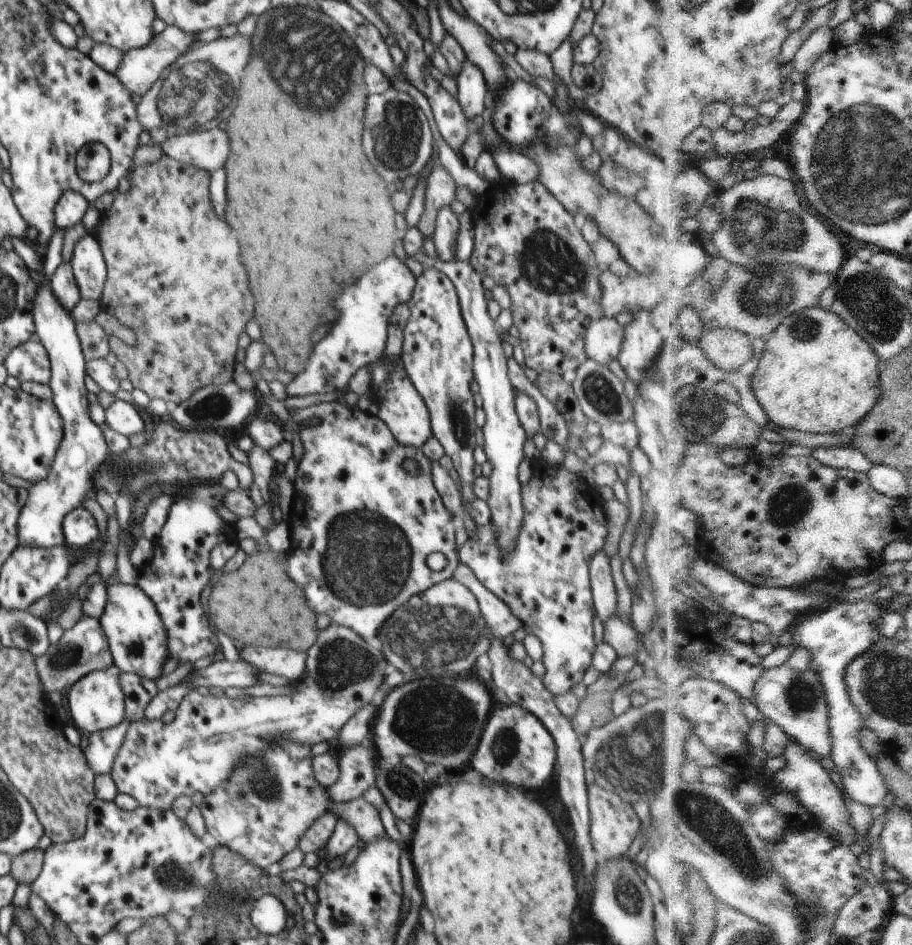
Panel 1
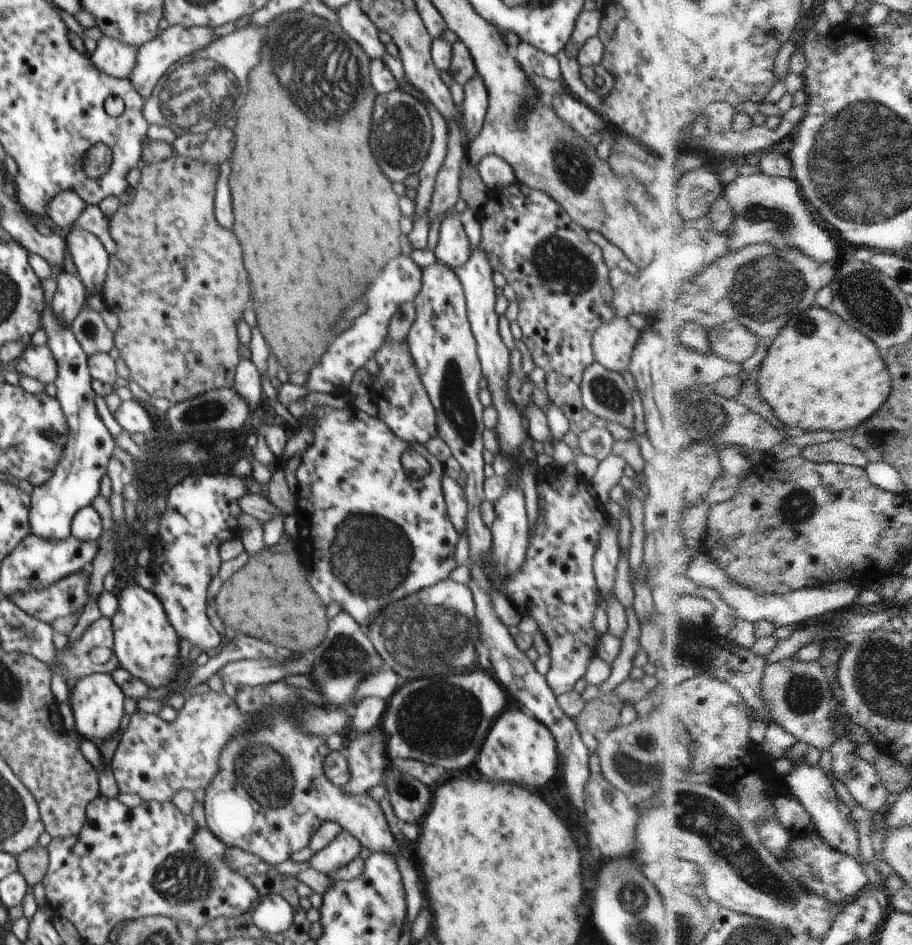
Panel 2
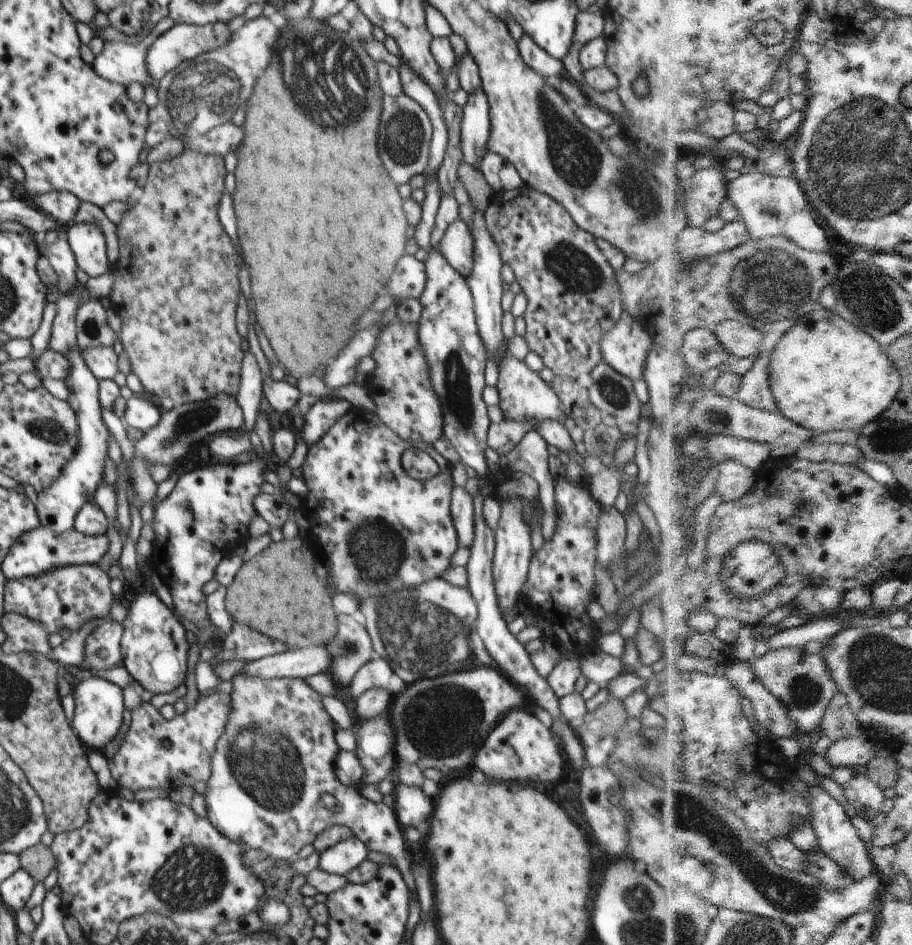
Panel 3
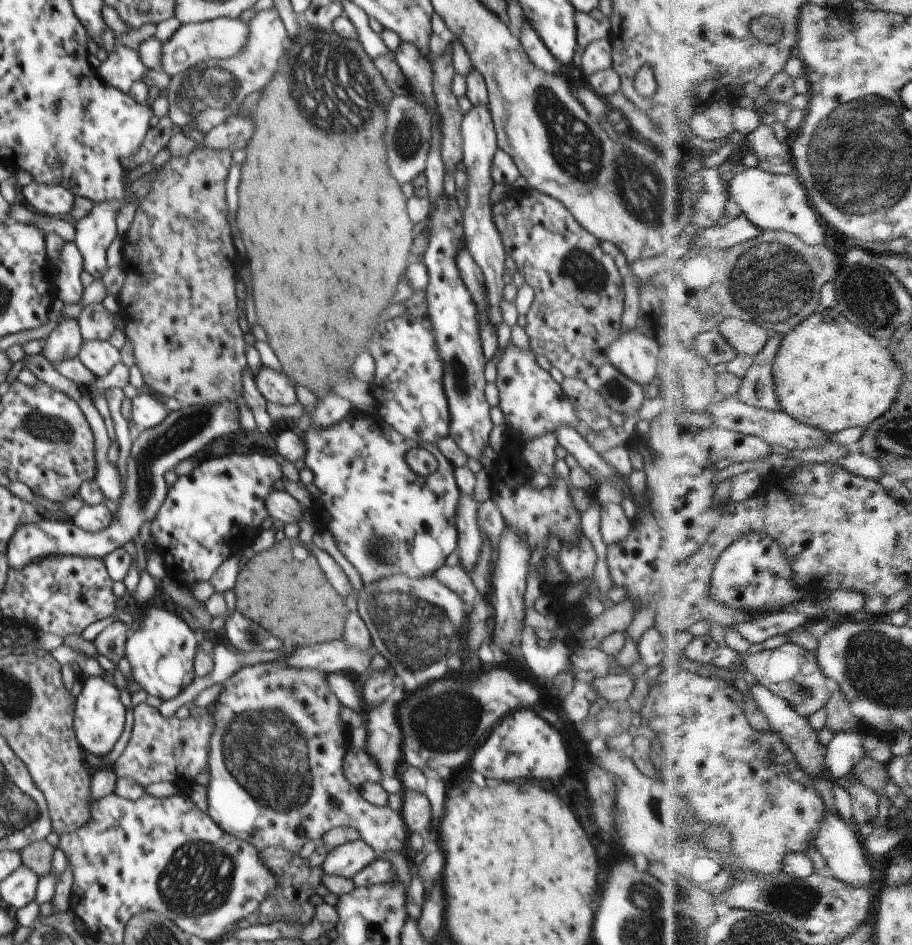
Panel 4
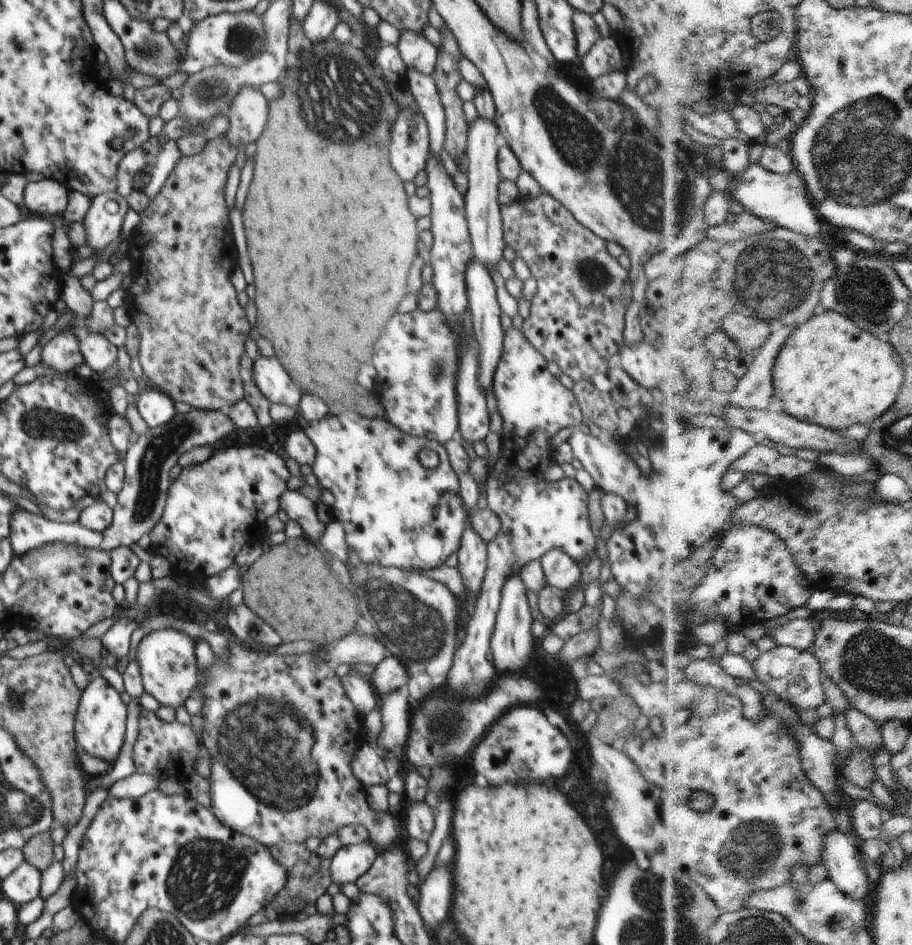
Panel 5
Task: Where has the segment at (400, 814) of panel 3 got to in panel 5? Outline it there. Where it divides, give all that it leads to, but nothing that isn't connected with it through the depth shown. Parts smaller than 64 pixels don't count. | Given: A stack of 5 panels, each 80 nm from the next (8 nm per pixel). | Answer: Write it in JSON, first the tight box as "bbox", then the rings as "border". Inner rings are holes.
{"bbox":[402,801,435,842],"border":[[[425,801],[405,803],[404,807],[406,818],[402,821],[406,828],[406,837],[427,842],[435,827],[434,811]]]}

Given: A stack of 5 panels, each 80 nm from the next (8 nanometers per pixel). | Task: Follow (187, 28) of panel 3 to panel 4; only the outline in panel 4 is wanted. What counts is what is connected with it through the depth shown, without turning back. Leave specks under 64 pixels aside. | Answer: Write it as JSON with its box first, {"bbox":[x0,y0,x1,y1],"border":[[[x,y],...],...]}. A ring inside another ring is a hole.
{"bbox":[161,17,250,76],"border":[[[220,17],[201,23],[186,23],[170,40],[163,43],[161,70],[169,76],[186,76],[193,73],[197,64],[209,59],[231,59],[245,49],[250,34],[250,23],[239,18]]]}

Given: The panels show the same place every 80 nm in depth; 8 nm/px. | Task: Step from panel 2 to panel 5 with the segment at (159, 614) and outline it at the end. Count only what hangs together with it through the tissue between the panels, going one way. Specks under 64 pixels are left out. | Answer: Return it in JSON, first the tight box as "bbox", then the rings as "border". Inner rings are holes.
{"bbox":[136,629,199,710],"border":[[[172,629],[147,631],[137,647],[136,662],[141,668],[142,686],[160,706],[174,710],[184,706],[198,685],[199,671],[193,638]]]}

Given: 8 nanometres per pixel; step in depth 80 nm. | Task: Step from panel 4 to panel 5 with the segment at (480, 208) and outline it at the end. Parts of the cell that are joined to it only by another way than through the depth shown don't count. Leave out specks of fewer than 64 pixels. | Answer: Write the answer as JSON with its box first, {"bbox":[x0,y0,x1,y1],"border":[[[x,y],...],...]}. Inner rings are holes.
{"bbox":[465,116,504,272],"border":[[[478,116],[475,122],[469,124],[465,148],[468,173],[468,189],[465,194],[465,217],[473,248],[473,260],[484,265],[488,272],[489,266],[497,268],[497,263],[504,252],[503,220],[501,204],[498,202],[499,184],[502,180],[497,165],[497,154],[501,145],[499,128],[494,122]]]}

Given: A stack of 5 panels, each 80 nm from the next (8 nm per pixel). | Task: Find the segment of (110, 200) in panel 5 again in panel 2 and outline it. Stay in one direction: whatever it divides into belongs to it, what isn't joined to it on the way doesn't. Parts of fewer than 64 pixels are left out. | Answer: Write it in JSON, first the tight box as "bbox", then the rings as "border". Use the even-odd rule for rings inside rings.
{"bbox":[64,225,110,293],"border":[[[76,225],[64,234],[71,262],[74,262],[86,292],[101,293],[110,260],[104,245],[98,237]]]}

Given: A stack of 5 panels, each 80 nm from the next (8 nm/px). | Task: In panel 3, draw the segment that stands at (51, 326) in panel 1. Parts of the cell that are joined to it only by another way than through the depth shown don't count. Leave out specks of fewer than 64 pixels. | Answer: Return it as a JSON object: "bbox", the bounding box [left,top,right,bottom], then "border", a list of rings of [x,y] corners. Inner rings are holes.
{"bbox":[35,349,108,533],"border":[[[80,349],[67,351],[64,356],[68,357],[72,363],[70,376],[65,381],[72,390],[72,395],[67,401],[76,411],[79,445],[75,450],[75,456],[64,465],[58,480],[55,480],[45,491],[38,493],[38,504],[35,505],[40,525],[47,526],[57,533],[73,527],[78,511],[84,503],[88,502],[86,496],[95,492],[98,483],[103,478],[105,460],[108,456],[108,432],[104,422],[102,422],[101,406],[98,399],[100,381],[86,366]]]}

